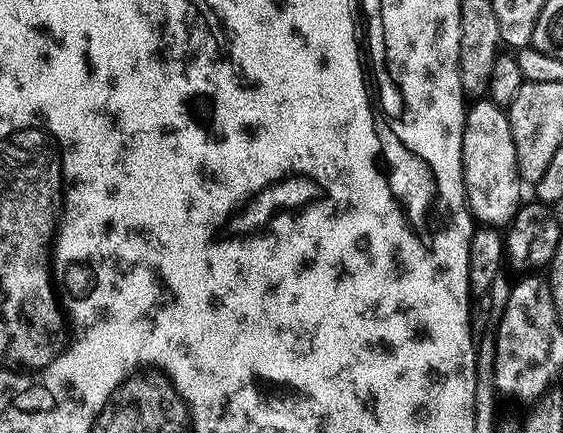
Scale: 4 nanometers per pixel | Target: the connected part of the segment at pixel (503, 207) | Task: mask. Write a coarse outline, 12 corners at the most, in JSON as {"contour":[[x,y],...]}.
{"contour":[[467,106],[462,167],[477,222],[504,227],[522,204],[508,114]]}

